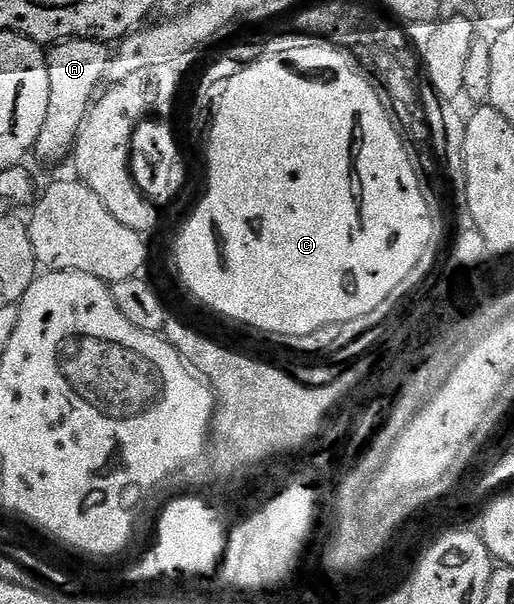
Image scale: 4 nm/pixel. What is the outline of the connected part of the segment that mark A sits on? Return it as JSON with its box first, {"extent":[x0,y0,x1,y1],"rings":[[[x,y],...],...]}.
{"extent":[34,38,110,162],"rings":[[[70,38],[55,43],[47,51],[46,57],[50,72],[50,105],[46,111],[46,120],[42,123],[42,132],[38,132],[34,154],[44,162],[60,162],[71,155],[78,128],[88,115],[88,107],[97,97],[96,88],[100,81],[105,81],[110,50],[105,43],[95,38]]]}

